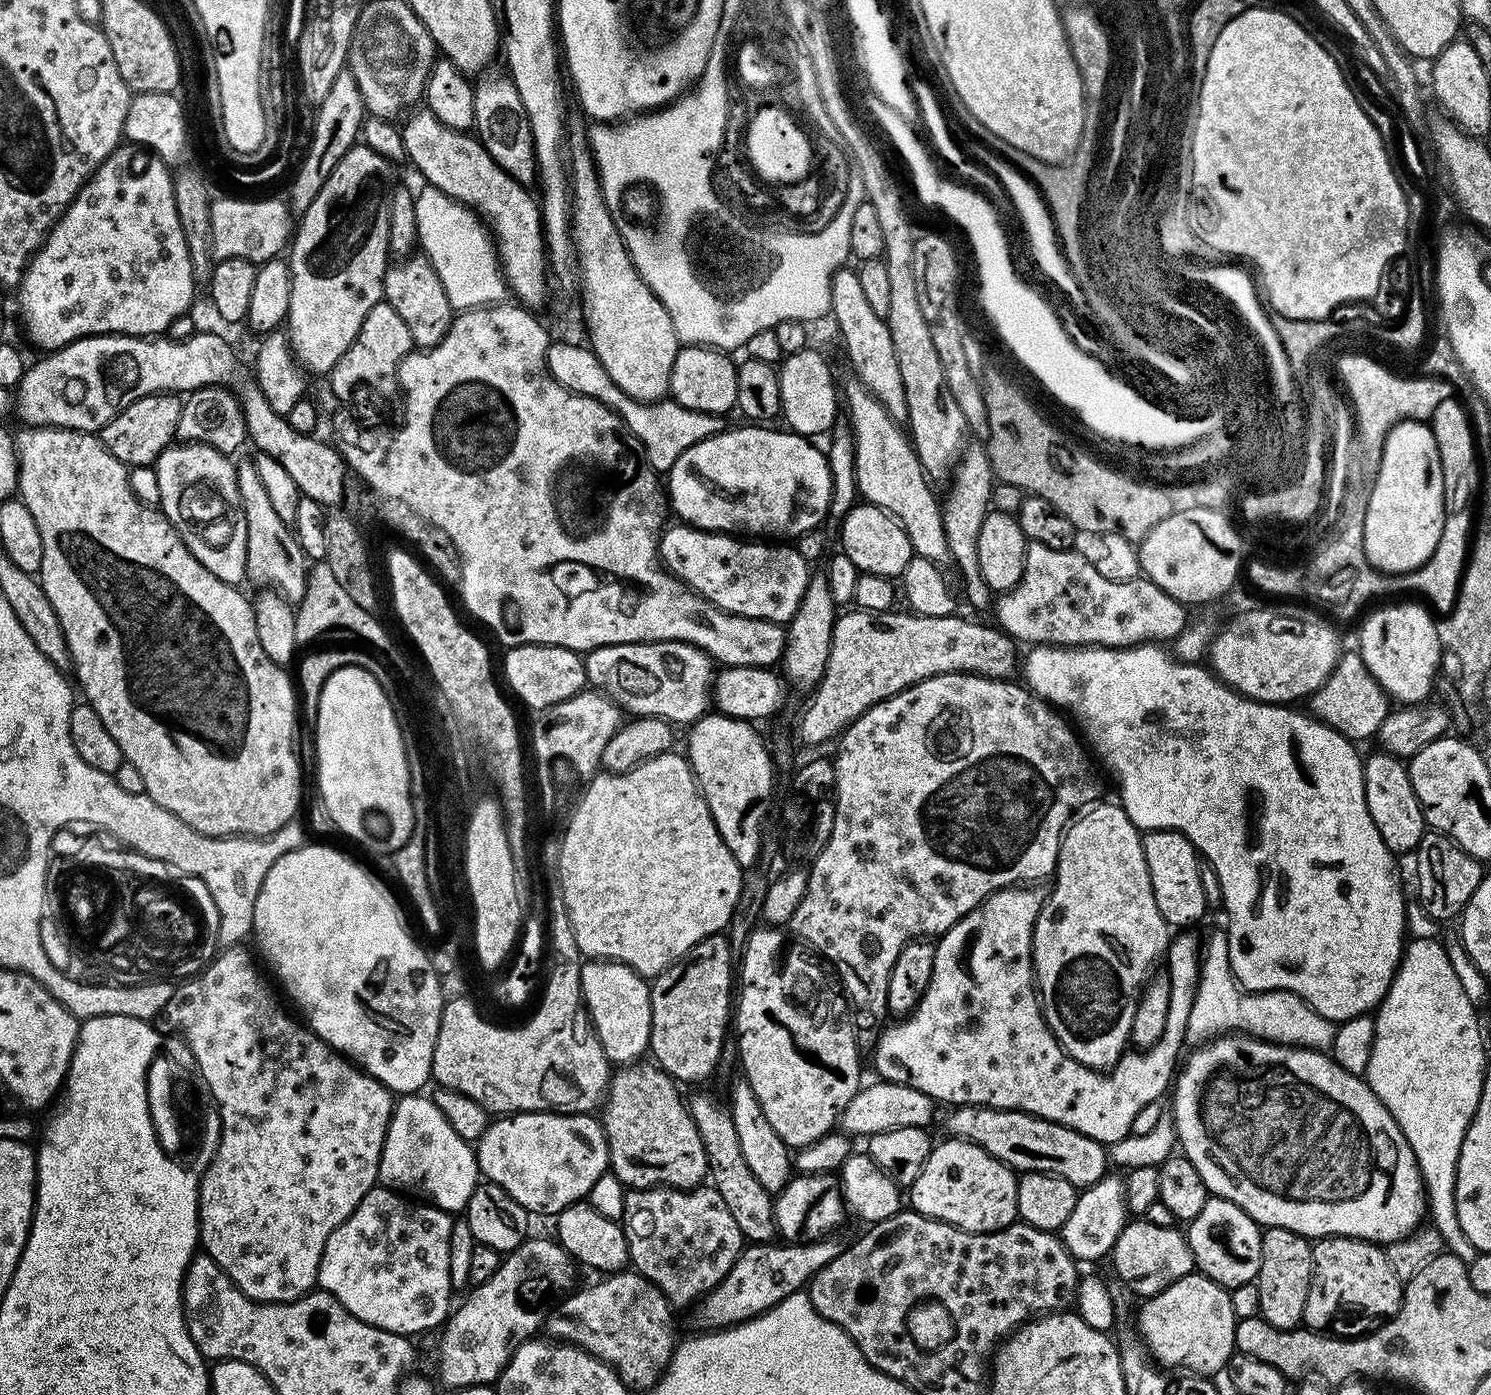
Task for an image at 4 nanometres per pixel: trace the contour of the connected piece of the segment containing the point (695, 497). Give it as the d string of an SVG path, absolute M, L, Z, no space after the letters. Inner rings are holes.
M744 426L748 428L729 427L717 436L706 438L690 450L686 450L674 462L674 466L666 473L666 495L670 501L670 508L673 513L676 512L681 521L685 524L691 524L693 528L702 528L705 532L726 532L729 534L747 534L752 538L795 538L801 536L804 532L809 532L811 528L819 528L825 522L829 515L828 507L831 504L831 472L828 465L827 455L815 448L811 439L797 436L791 430L784 432L775 432L772 426Z

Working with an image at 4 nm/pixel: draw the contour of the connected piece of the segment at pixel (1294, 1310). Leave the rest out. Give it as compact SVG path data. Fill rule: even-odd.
M1264 1228L1262 1262L1254 1281L1260 1303L1259 1315L1275 1328L1295 1328L1303 1321L1312 1277L1312 1244L1309 1237L1285 1228Z

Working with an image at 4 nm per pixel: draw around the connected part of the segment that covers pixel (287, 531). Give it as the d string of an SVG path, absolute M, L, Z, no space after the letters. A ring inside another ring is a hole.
M255 459L239 461L236 464L238 494L242 498L242 510L246 514L246 566L247 579L256 584L264 584L265 589L279 592L285 600L298 602L304 597L308 585L310 561L296 541L295 531L274 510L274 505L258 478Z

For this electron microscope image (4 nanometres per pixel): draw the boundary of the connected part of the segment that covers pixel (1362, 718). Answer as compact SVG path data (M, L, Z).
M1356 650L1345 651L1341 655L1340 661L1336 663L1326 682L1310 697L1310 704L1311 715L1353 742L1371 741L1378 726L1382 726L1382 718L1386 718L1390 711L1388 693L1374 678L1374 674L1370 674L1366 662Z

